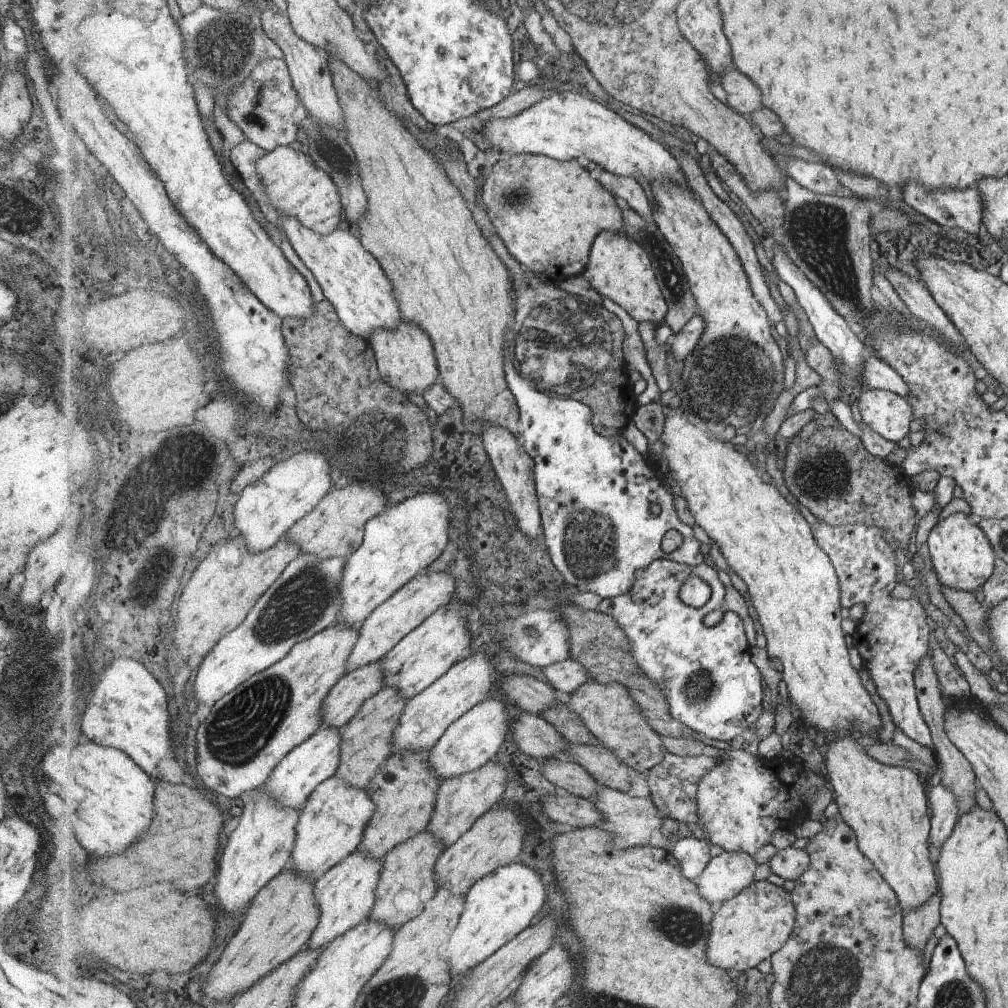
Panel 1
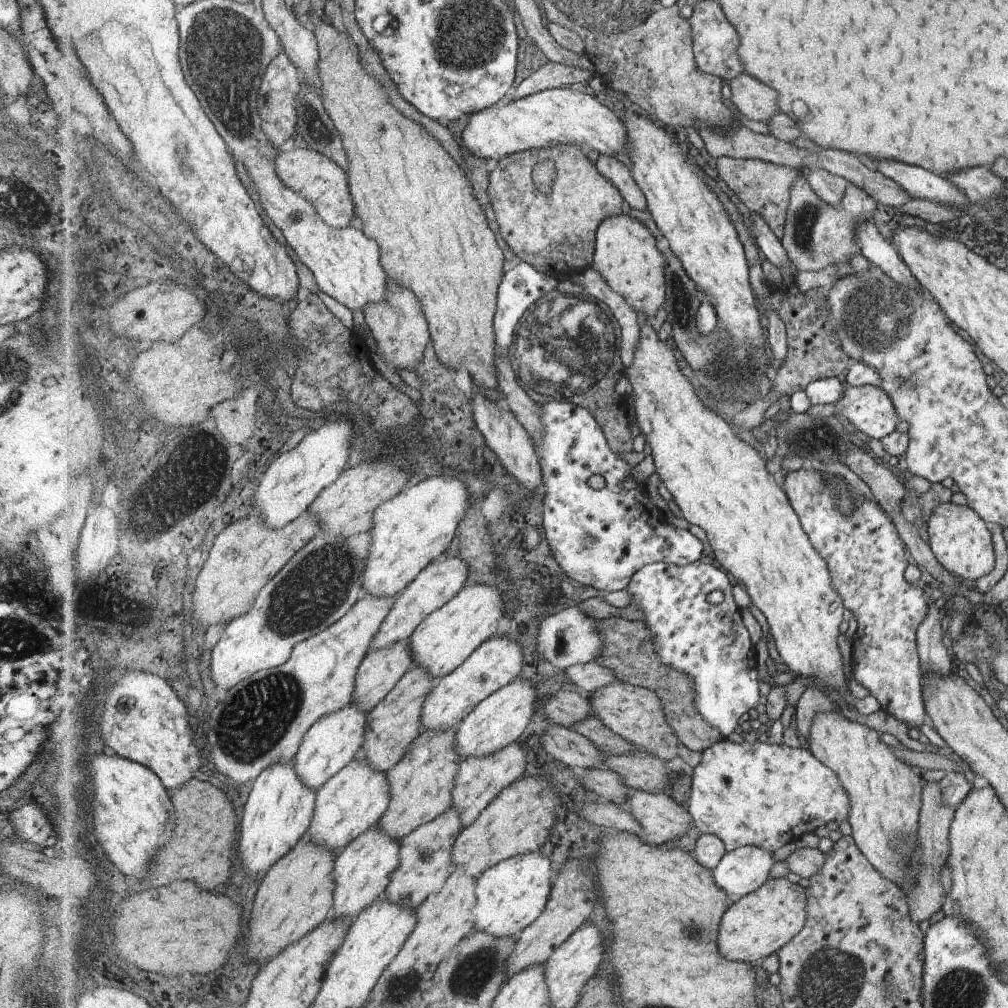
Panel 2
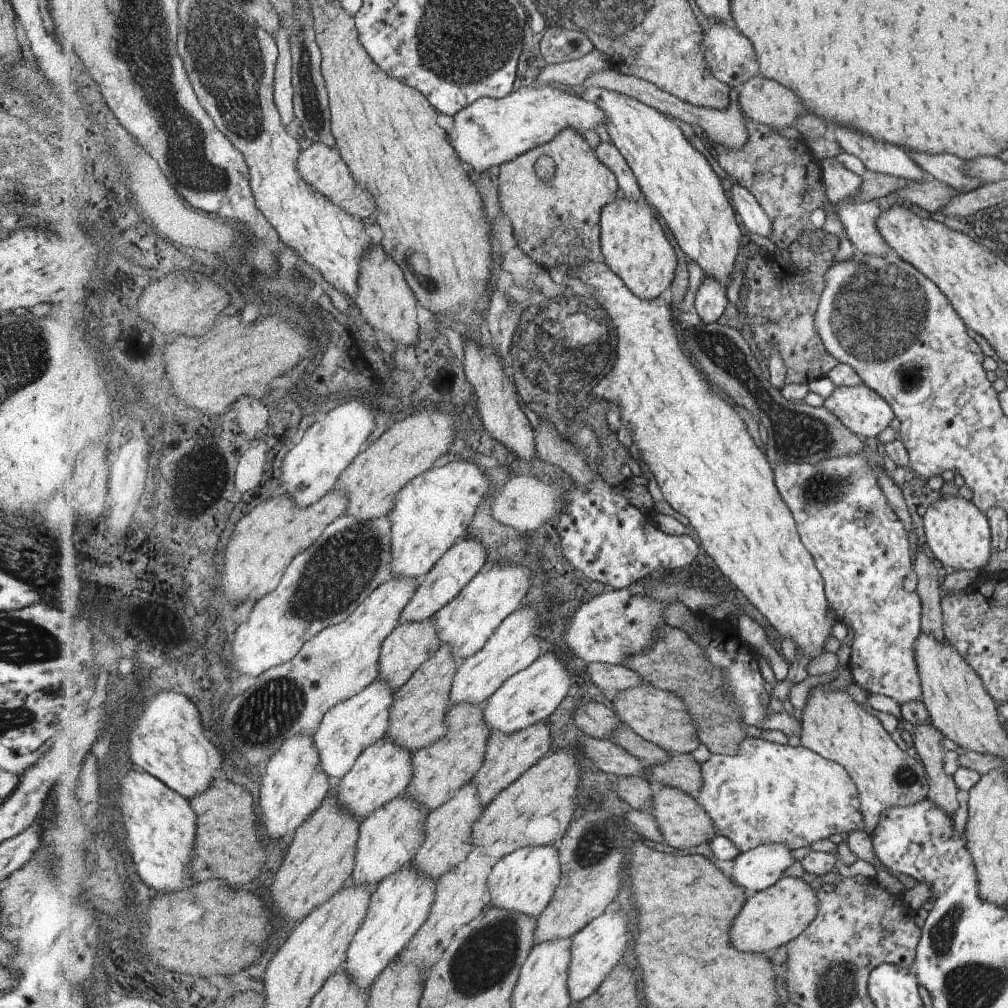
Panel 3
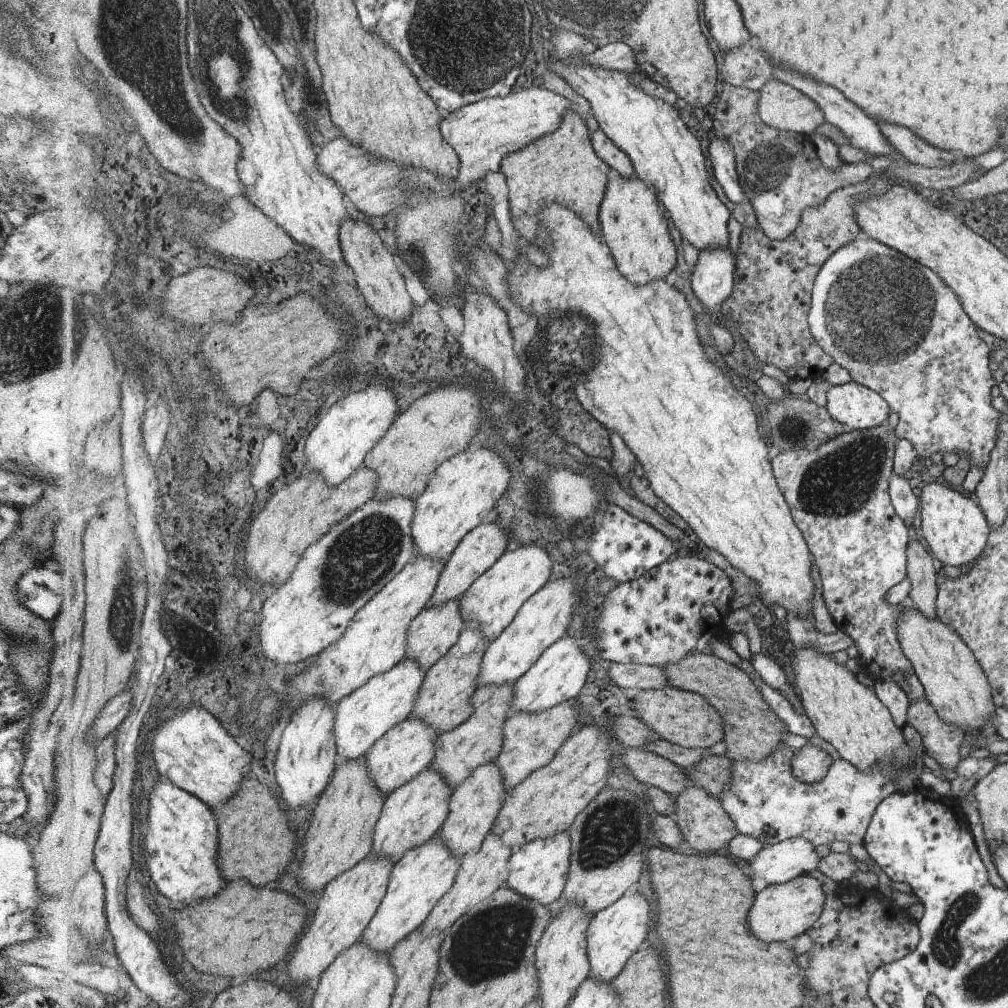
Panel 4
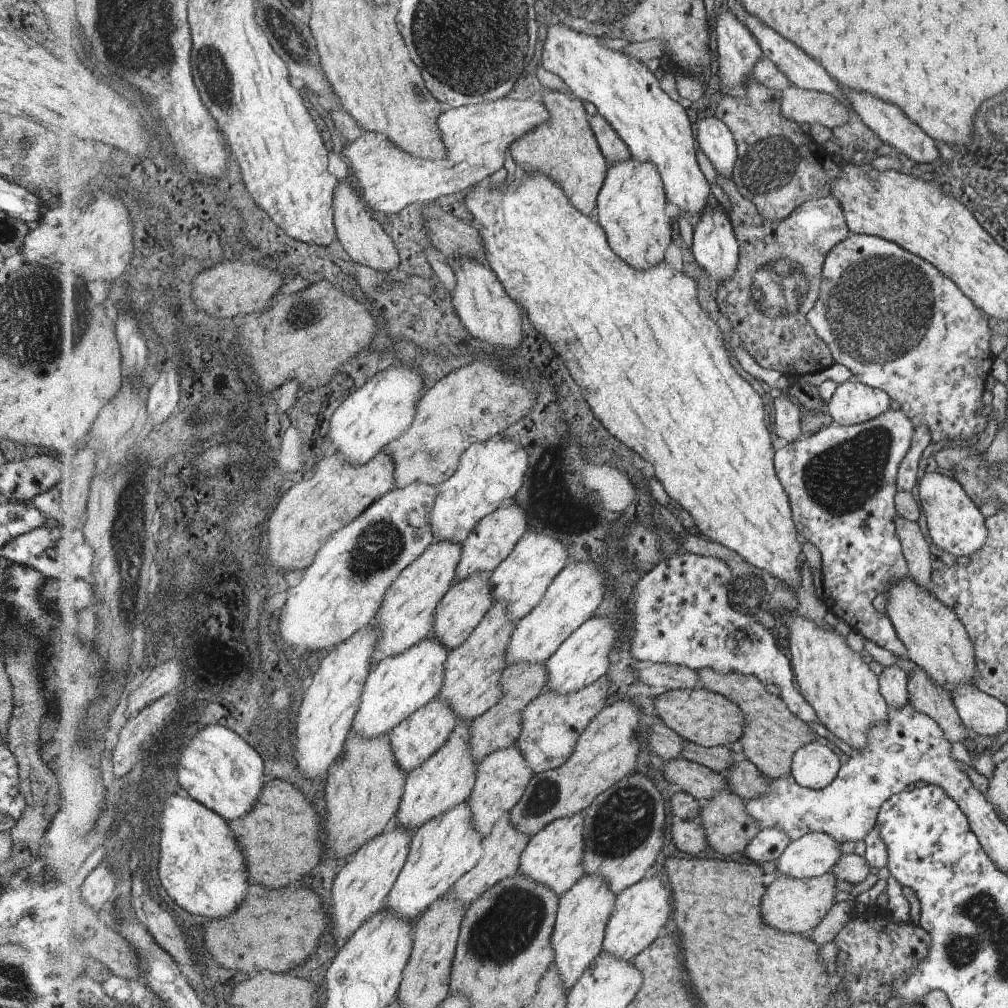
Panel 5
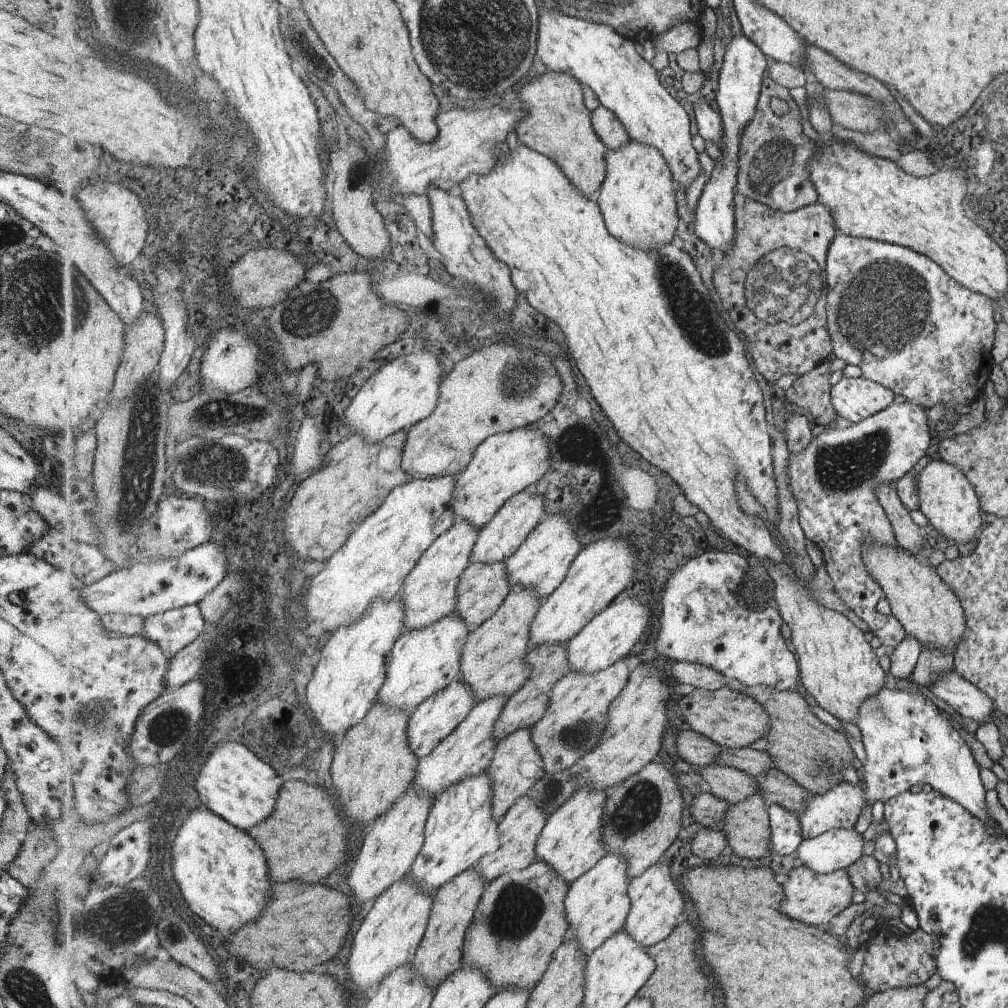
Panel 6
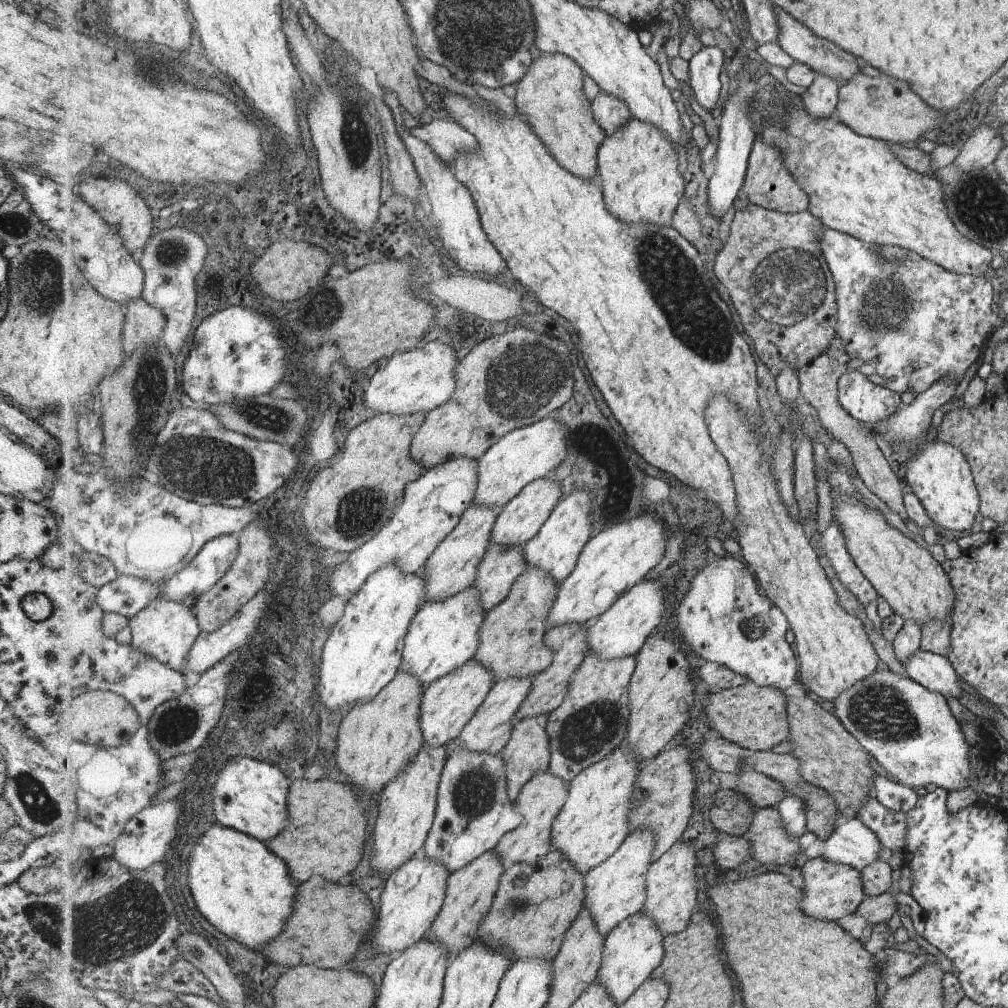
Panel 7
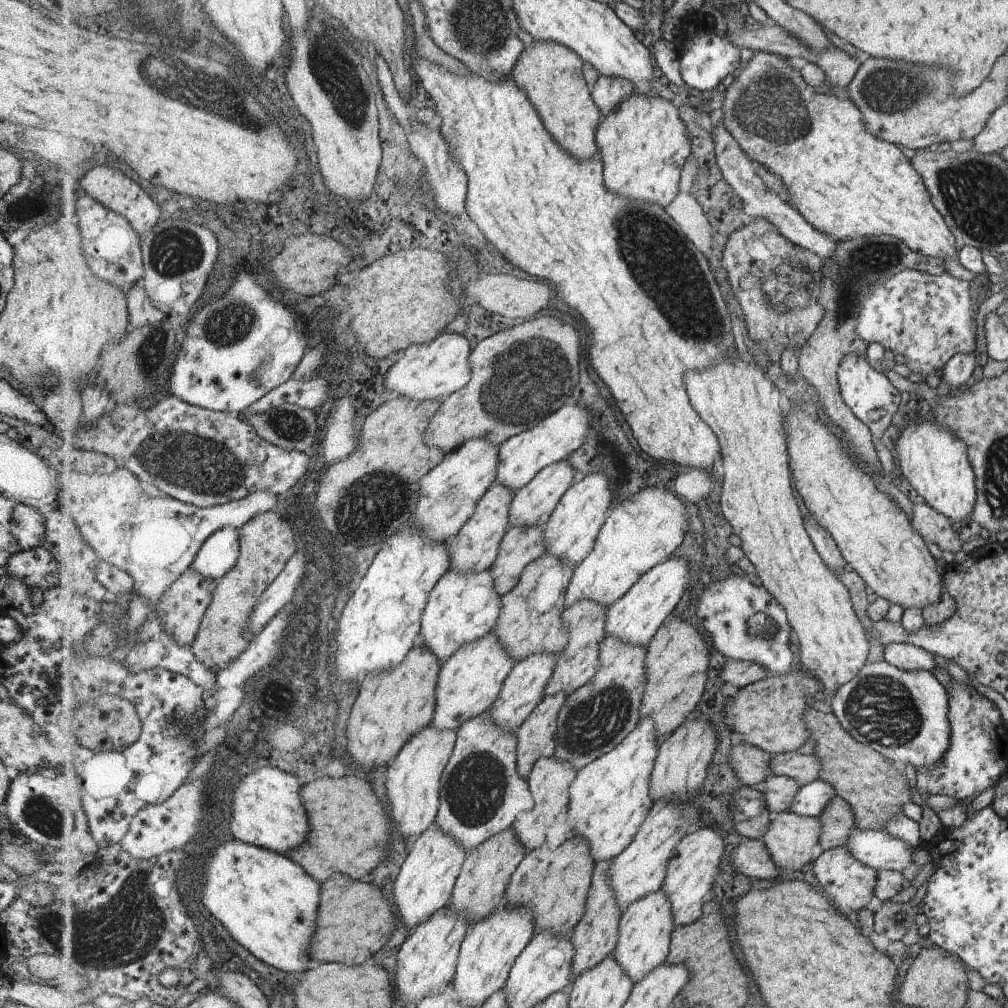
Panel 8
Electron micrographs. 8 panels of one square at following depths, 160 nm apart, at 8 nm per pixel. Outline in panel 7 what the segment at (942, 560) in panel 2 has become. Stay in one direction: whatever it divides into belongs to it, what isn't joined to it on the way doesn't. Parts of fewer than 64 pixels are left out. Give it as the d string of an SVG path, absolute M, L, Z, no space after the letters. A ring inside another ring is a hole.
M936 438L923 450L916 449L903 465L903 471L906 484L937 529L969 530L977 514L977 490L963 452L951 443Z

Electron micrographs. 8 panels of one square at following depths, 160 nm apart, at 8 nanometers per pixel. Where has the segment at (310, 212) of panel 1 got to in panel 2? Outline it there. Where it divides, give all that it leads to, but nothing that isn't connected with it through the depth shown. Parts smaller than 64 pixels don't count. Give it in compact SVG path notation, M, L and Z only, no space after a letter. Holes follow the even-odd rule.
M309 146L294 148L279 153L276 158L276 169L289 188L301 193L315 205L328 225L335 228L349 227L353 218L357 217L348 173L331 157L318 150L312 150Z

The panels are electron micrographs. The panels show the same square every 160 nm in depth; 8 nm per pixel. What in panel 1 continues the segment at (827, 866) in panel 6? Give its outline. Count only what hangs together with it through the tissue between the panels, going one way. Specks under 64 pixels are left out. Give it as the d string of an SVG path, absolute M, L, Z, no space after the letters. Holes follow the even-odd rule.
M724 851L711 859L695 883L710 904L717 907L751 887L756 882L757 868L759 864L750 852Z

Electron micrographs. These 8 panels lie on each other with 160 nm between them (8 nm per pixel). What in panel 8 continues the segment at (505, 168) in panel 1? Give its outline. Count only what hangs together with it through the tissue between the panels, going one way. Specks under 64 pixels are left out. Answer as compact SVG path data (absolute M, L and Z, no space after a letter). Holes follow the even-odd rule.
M536 39L522 52L512 76L527 91L546 129L572 155L591 158L599 152L596 132L603 114L583 76L583 58L567 45Z

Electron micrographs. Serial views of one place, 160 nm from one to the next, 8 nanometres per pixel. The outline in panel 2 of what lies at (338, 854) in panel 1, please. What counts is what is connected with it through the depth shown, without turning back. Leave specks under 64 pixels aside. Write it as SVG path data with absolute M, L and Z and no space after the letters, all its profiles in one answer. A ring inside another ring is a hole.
M361 750L359 756L318 790L318 802L309 834L314 841L340 854L352 840L379 824L392 799L388 772L374 769Z

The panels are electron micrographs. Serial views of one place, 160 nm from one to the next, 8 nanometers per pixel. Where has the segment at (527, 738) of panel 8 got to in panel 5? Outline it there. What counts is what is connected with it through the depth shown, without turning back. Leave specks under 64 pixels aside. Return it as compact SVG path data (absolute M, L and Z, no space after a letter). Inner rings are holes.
M517 742L492 752L480 762L478 782L474 786L469 802L474 812L475 826L484 837L491 834L494 826L503 815L511 813L515 806L521 802L535 775L537 774L534 773L526 756L517 746Z

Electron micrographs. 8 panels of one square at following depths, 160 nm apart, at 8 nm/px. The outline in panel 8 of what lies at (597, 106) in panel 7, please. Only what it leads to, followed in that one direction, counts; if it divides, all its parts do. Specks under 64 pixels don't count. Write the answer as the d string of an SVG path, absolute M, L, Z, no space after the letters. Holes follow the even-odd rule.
M600 75L592 92L603 116L607 116L635 92L635 86L623 77Z

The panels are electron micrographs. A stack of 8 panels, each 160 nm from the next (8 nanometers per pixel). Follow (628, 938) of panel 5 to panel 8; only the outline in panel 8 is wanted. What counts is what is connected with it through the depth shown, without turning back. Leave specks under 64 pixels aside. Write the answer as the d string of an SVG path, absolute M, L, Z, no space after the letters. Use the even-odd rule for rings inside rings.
M716 826L696 828L679 843L668 865L666 882L661 888L672 902L677 926L690 925L702 918L706 904L705 896L713 890L713 882L721 870L725 850L725 832Z

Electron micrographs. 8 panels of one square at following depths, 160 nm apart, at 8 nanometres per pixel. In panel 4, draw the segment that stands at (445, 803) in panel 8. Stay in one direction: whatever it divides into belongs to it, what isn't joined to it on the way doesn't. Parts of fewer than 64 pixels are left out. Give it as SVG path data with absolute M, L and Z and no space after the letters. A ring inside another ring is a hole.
M439 834L407 851L395 866L386 898L361 940L376 951L391 953L406 936L426 922L437 903L454 886L462 870L462 858L450 849Z

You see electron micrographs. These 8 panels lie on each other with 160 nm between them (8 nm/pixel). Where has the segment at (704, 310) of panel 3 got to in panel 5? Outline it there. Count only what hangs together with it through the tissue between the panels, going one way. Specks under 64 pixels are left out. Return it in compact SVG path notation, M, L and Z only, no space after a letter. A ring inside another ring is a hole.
M718 203L716 207L708 205L699 220L694 223L692 250L696 261L708 272L709 276L715 276L716 282L722 283L735 272L740 259L740 244L731 217L721 204Z

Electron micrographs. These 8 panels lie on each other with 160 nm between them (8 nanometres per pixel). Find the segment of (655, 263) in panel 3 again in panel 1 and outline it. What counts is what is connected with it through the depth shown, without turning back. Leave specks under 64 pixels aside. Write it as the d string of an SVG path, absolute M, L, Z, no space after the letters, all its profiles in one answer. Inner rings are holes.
M601 232L595 239L590 262L583 275L597 292L617 301L639 322L651 322L655 327L663 324L661 320L667 316L669 307L663 298L662 285L659 284L652 256L639 241L623 232Z

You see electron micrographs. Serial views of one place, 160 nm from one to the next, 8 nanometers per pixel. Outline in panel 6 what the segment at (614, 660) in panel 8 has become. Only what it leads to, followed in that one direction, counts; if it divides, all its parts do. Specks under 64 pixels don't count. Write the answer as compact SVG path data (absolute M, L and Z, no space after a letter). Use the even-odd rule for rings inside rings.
M626 659L596 673L570 670L554 686L550 708L531 728L535 744L542 752L547 773L557 774L569 770L602 743L610 724L610 708L614 700L622 694L632 673Z

